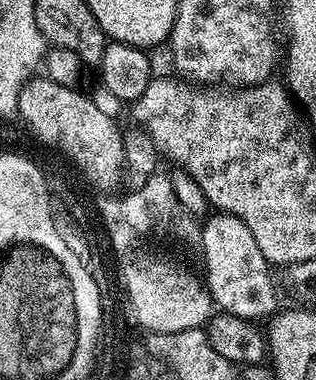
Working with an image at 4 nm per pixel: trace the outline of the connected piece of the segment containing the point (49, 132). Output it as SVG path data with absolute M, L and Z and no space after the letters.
M46 77L29 78L18 97L18 115L25 119L26 127L67 148L92 176L106 180L123 172L126 139L116 128L117 120L102 113L95 98L87 99L80 89L58 85Z

